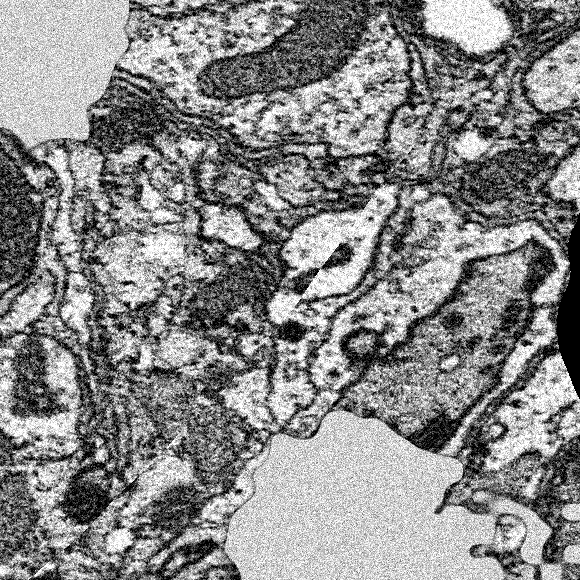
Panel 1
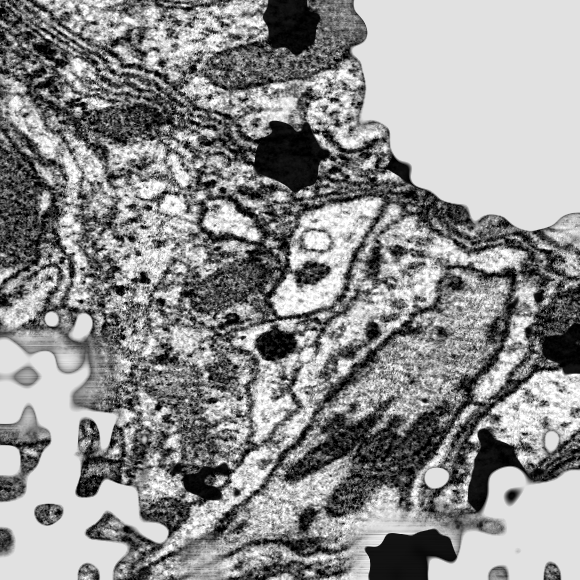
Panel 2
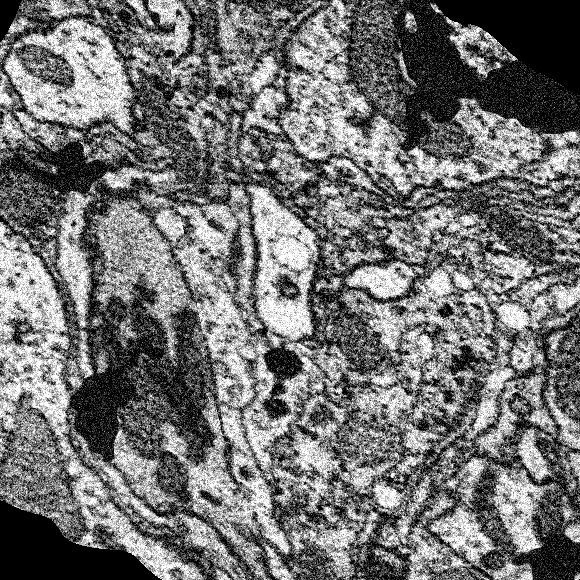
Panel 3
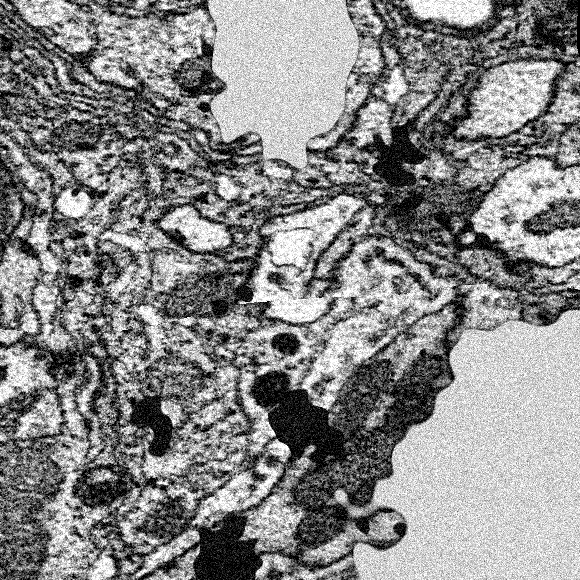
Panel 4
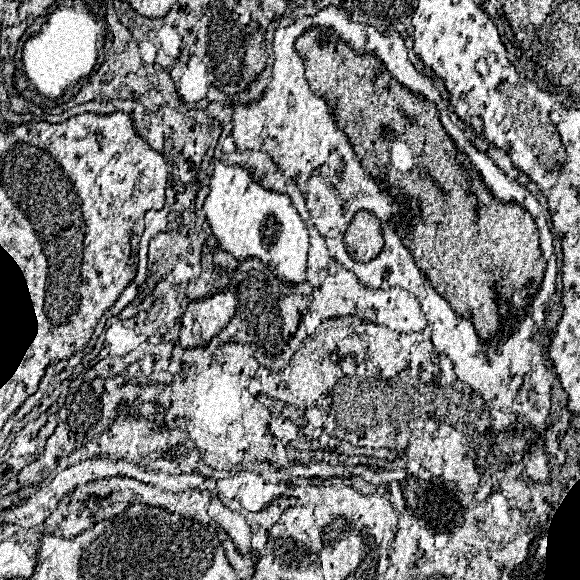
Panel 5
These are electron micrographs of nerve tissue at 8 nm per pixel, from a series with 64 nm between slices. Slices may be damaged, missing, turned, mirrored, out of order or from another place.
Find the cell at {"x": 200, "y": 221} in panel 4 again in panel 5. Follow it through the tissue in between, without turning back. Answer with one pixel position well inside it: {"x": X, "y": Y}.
{"x": 205, "y": 318}

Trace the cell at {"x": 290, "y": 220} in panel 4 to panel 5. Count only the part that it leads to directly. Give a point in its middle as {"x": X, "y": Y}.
{"x": 250, "y": 220}

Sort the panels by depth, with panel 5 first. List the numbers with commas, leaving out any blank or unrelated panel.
5, 1, 2, 3, 4

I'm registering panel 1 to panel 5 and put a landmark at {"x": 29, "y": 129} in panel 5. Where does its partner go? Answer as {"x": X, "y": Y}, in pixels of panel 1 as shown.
{"x": 387, "y": 7}

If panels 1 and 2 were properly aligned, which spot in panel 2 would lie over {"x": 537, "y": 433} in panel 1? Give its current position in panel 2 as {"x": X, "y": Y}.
{"x": 525, "y": 446}

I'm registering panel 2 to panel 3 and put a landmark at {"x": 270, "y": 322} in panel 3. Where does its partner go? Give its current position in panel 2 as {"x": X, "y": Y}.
{"x": 302, "y": 313}

